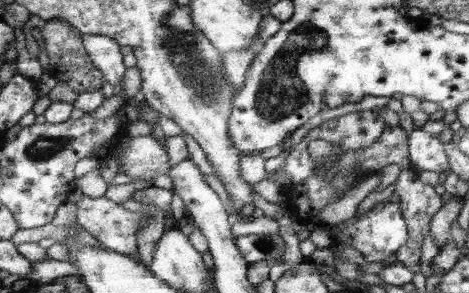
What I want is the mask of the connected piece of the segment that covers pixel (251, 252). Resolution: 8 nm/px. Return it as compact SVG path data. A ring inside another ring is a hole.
M278 232L271 236L238 236L236 238L237 248L245 260L251 264L259 261L272 263L278 260L285 251L285 242Z

